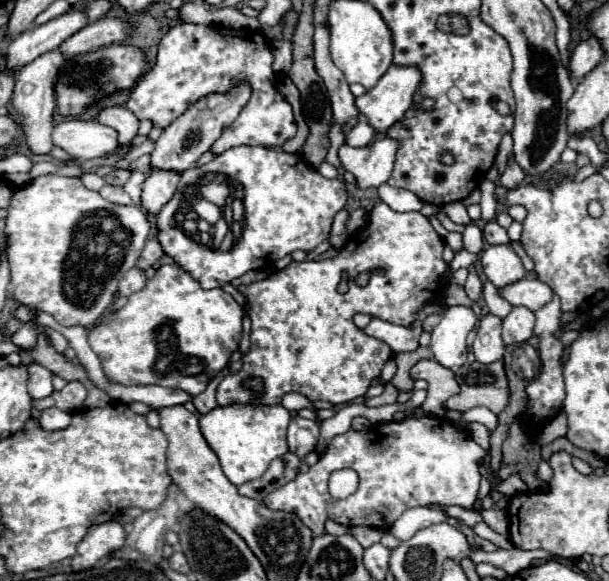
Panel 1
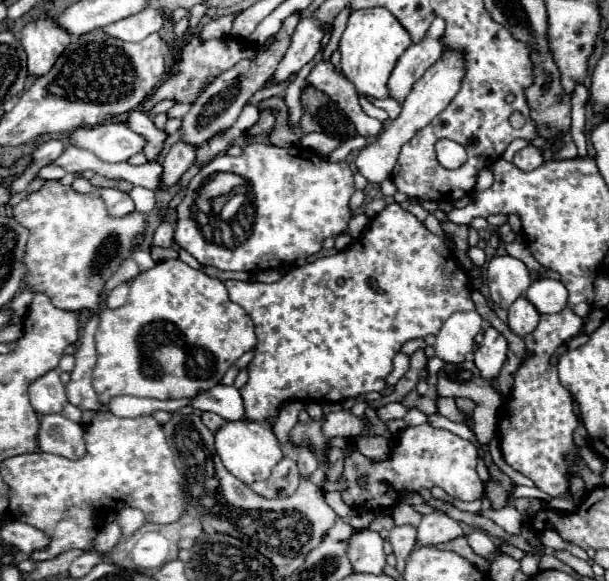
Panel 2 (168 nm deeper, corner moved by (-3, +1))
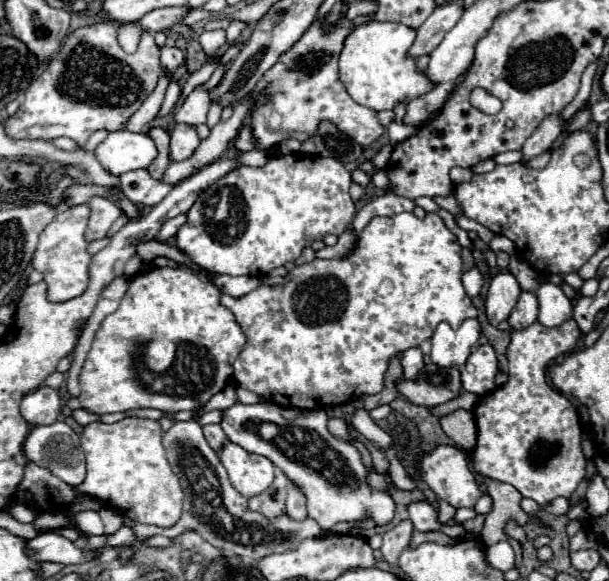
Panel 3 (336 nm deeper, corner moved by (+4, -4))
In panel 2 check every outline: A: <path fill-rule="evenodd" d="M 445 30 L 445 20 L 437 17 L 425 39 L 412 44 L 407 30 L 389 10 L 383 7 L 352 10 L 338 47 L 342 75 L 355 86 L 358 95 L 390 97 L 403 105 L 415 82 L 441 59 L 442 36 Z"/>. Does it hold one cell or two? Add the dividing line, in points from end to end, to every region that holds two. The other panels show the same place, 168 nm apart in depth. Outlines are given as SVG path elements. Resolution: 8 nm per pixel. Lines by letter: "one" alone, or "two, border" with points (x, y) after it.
A: two, border (412, 44), (398, 57), (387, 78), (386, 88), (389, 96)

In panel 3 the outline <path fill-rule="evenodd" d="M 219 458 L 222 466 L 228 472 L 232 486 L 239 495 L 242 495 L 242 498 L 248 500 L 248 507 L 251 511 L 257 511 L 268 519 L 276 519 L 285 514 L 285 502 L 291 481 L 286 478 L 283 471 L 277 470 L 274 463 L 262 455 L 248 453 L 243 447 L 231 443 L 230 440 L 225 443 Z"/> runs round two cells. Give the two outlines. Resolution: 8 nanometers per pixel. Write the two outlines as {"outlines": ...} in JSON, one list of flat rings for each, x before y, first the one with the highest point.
{"outlines":[[[230,440,225,443,219,458,228,472,232,486,242,498,250,500,260,495,274,481,277,471,274,463,262,455,248,453]],[[283,471,275,472,274,481,270,487,260,495,248,500,248,507,251,511,257,511,268,519,276,519,285,514,285,502,291,481,286,478]]]}

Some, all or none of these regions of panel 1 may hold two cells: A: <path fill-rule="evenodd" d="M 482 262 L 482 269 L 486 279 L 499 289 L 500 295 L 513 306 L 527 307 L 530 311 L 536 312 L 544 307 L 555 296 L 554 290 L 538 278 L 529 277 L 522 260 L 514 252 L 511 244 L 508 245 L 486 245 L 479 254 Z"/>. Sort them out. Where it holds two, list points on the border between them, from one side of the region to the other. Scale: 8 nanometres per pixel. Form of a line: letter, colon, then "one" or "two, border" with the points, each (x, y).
A: two, border (528, 275), (507, 284), (499, 290)

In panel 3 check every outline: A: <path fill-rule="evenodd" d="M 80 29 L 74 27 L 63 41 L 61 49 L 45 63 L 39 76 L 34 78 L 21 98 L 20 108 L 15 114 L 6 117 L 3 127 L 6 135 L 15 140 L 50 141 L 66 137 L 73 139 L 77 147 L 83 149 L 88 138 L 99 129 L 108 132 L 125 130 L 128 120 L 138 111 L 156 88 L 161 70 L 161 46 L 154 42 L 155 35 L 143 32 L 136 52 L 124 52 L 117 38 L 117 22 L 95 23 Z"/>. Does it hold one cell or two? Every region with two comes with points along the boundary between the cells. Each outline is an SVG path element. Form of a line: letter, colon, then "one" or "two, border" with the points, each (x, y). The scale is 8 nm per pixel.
A: one

